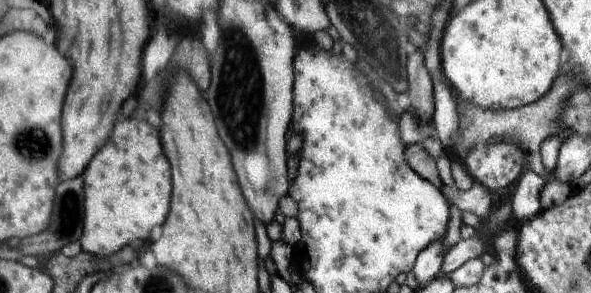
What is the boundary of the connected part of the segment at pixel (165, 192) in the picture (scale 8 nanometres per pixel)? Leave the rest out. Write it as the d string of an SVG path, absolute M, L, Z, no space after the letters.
M136 119L116 121L110 141L90 161L84 173L82 187L84 187L85 195L84 219L79 239L82 252L88 252L99 258L107 258L118 253L124 246L130 245L134 239L140 239L140 241L146 239L154 227L160 227L164 223L170 209L170 191L172 191L170 165L162 153L162 145L158 141L158 135L152 131L152 127L146 121L136 121Z

